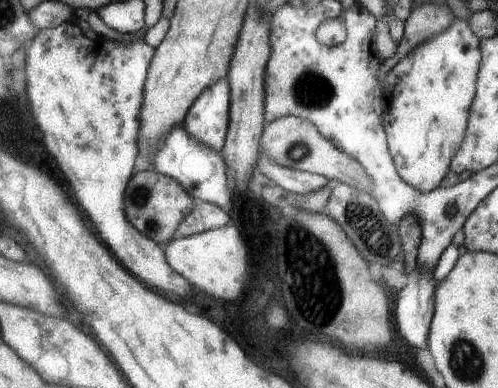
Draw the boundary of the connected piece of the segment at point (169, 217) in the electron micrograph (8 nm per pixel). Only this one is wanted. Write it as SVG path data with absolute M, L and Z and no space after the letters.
M150 169L136 171L133 175L126 188L124 206L134 228L159 245L170 242L176 236L177 229L194 208L194 199L180 182Z

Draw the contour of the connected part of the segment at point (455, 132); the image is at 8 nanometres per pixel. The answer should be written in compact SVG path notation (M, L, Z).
M456 18L455 22L441 34L430 38L426 43L420 44L414 48L412 53L409 53L403 60L400 60L396 67L390 70L387 78L382 84L383 99L384 99L384 126L385 132L388 134L389 152L393 156L393 161L396 162L397 172L400 174L402 181L413 186L418 191L428 193L433 191L436 187L440 187L442 179L448 175L449 168L452 164L453 156L457 153L458 148L464 142L468 130L469 109L472 107L473 100L477 91L477 76L481 68L482 52L480 48L480 38L476 37L468 27L467 20L459 20Z

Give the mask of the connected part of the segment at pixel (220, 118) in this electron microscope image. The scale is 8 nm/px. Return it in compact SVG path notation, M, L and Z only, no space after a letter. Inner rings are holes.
M227 77L207 87L185 116L185 130L189 136L221 152L228 135L232 99Z

